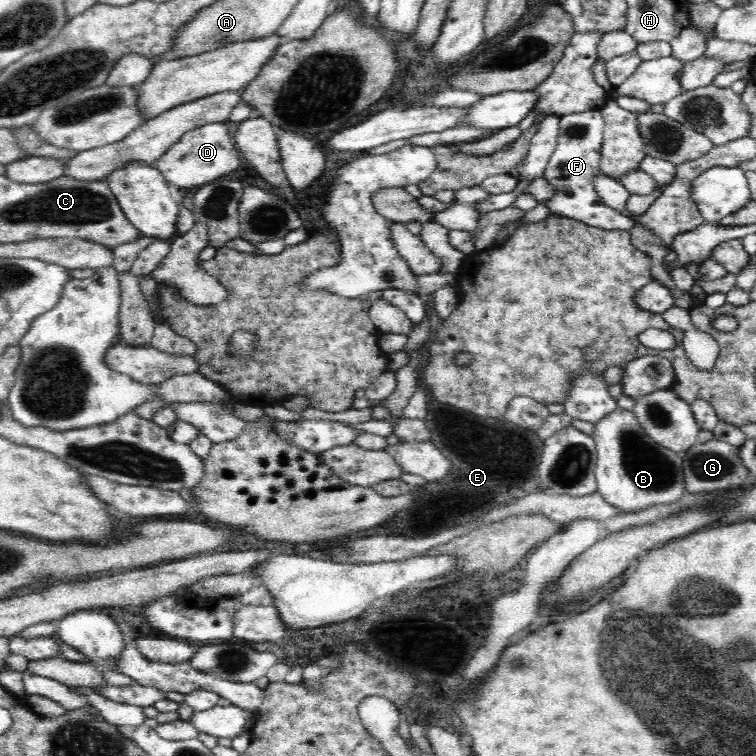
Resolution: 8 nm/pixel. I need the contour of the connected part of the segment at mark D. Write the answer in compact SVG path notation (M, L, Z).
M216 122L189 130L158 158L154 166L175 191L198 189L240 166L240 152L235 149L237 146L232 133L233 127L228 122Z

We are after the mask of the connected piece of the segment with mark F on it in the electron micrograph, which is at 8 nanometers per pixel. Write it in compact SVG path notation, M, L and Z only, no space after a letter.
M586 110L559 117L557 147L550 158L543 178L556 190L556 196L546 201L552 216L572 218L604 230L633 230L630 215L613 210L603 205L594 182L601 172L601 148L605 128L604 115L601 110Z

